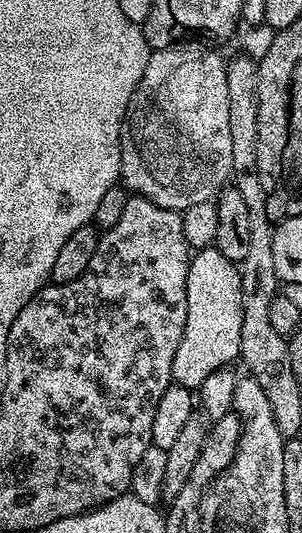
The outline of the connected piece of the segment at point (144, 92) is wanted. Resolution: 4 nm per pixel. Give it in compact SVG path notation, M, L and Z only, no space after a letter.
M177 42L170 47L150 51L149 61L143 70L143 78L139 78L139 82L129 99L129 106L125 109L125 118L121 121L120 183L130 193L145 196L159 206L174 210L184 210L204 200L213 200L218 195L219 190L224 189L230 183L233 174L233 159L231 158L231 102L227 94L226 61L224 59L221 60L219 53L212 52L211 49L204 48L201 44L185 43L189 42Z

